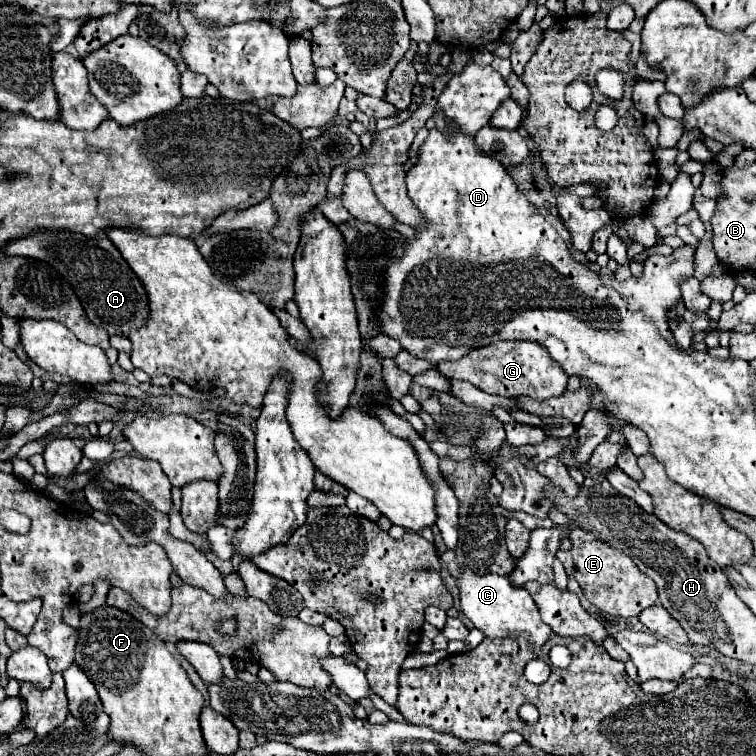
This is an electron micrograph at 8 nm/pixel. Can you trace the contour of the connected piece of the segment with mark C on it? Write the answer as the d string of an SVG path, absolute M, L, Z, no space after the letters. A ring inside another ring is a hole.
M458 566L458 588L460 588L460 604L464 616L482 630L488 638L504 638L512 632L528 632L530 644L542 646L552 634L550 628L540 620L538 608L526 588L516 588L508 576L498 574L476 574L466 566Z

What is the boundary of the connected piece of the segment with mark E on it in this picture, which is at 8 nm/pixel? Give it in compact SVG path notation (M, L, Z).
M574 528L570 532L570 542L572 542L572 548L568 552L560 550L556 556L564 564L566 574L576 578L576 582L584 590L584 596L596 608L612 616L630 618L630 616L638 616L644 608L658 602L654 580L650 580L650 576L640 572L638 566L628 556L600 542L592 534L586 534L580 528Z

